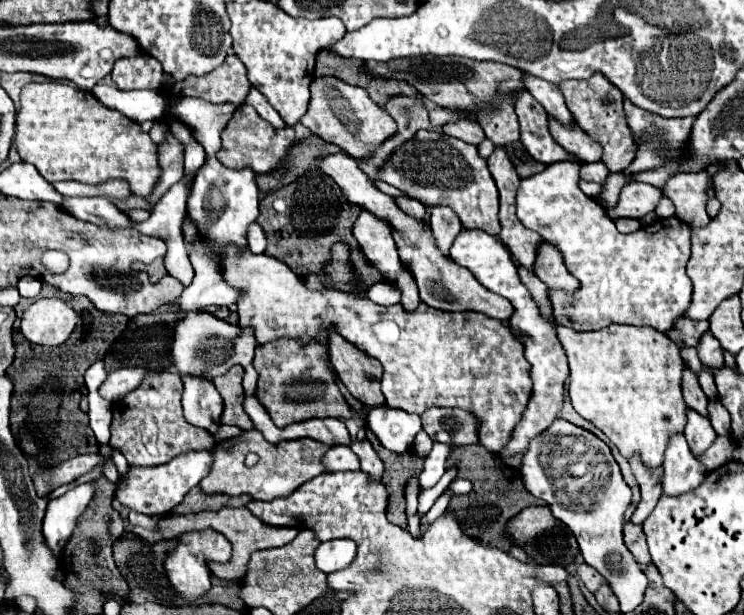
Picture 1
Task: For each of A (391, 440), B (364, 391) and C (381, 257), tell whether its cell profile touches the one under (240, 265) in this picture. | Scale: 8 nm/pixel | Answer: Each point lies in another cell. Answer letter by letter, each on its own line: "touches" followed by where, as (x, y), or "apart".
A: touches (401, 409)
B: touches (363, 351)
C: touches (409, 310)

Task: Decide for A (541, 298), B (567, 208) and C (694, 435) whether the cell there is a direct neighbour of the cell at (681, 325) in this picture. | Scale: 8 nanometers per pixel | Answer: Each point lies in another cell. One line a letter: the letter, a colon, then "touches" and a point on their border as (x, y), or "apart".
A: touches (672, 340)
B: touches (673, 322)
C: apart

